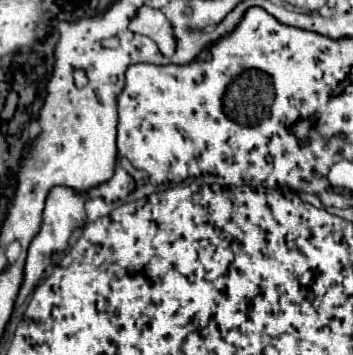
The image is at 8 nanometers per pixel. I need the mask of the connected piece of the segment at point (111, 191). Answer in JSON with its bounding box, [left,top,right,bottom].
[89,164,133,200]

